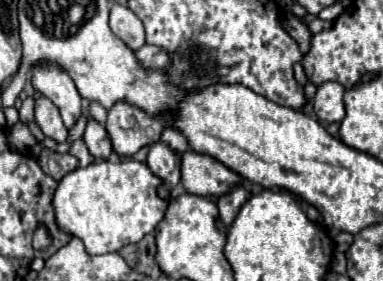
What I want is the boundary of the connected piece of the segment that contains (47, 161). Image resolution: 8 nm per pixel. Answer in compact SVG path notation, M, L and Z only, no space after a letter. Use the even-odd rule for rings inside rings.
M44 148L38 156L38 164L40 168L44 170L44 174L52 176L54 180L60 180L64 174L72 172L78 168L78 160L72 156L72 154L58 154L58 152L52 152L48 148Z

